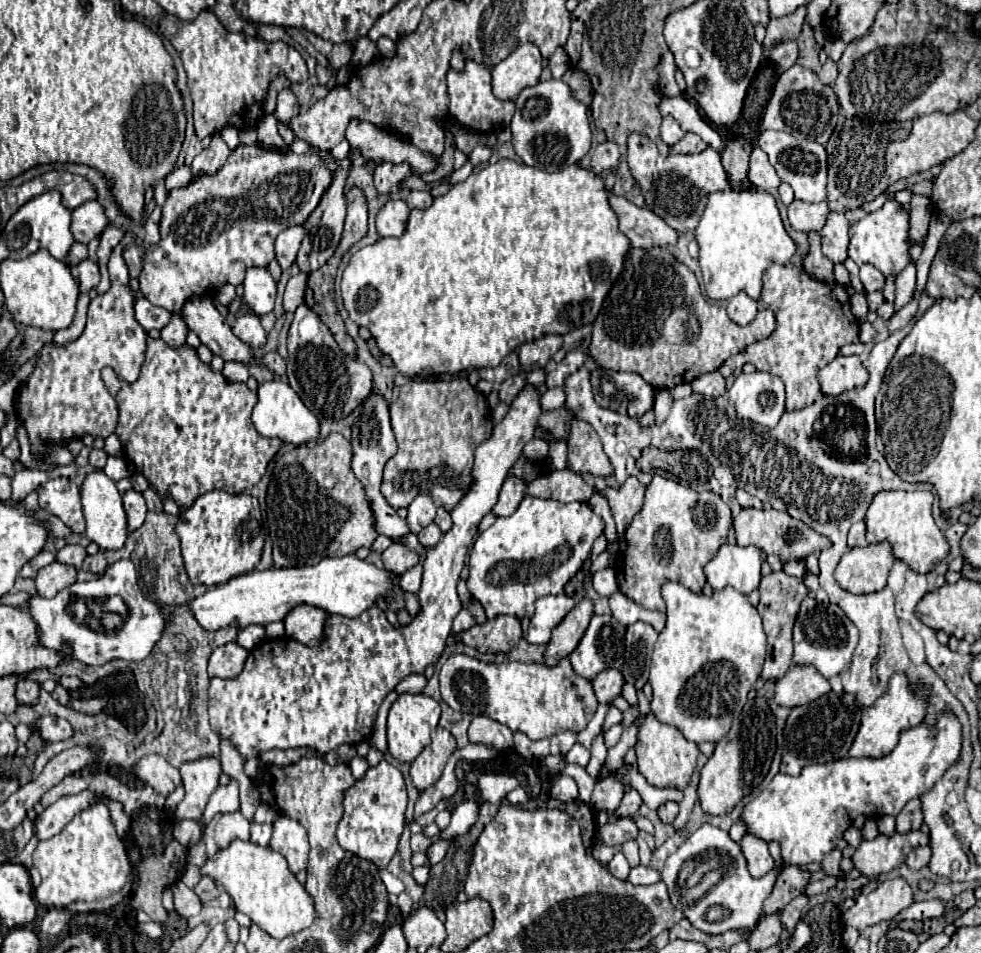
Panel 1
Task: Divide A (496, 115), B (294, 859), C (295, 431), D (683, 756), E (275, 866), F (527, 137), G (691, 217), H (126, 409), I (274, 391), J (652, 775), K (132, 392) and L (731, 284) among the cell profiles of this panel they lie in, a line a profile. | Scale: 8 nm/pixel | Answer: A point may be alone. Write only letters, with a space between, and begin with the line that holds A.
A
B
C I
D J
E
F
G
H K
L

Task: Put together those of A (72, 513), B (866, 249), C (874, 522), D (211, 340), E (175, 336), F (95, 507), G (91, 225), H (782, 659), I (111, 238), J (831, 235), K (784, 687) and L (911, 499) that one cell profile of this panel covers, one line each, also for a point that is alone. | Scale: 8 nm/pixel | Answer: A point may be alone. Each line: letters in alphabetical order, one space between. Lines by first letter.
A
B
C L
D
E
F
G
H
I
J
K

